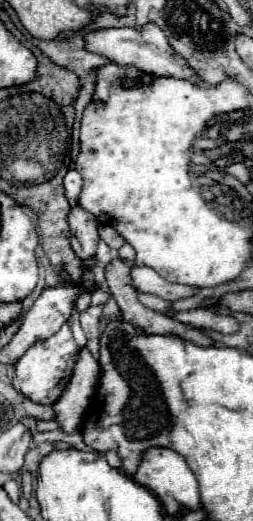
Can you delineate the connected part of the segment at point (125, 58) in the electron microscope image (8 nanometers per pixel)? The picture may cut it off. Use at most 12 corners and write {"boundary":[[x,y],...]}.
{"boundary":[[102,28],[84,48],[148,76],[192,84],[198,72],[172,52],[164,30]]}

